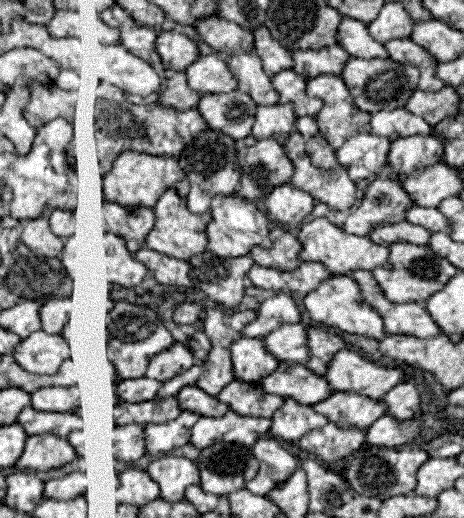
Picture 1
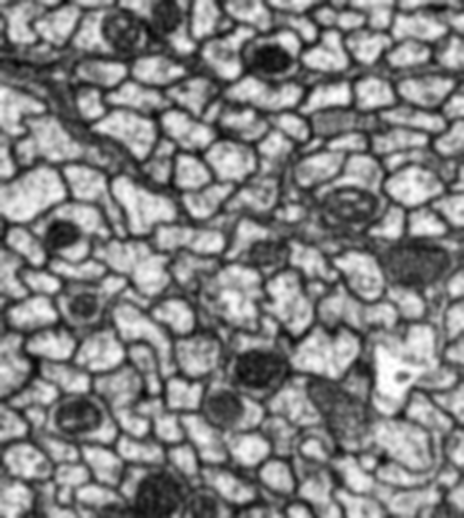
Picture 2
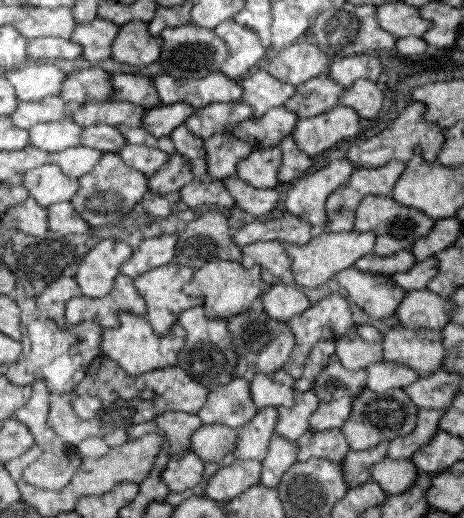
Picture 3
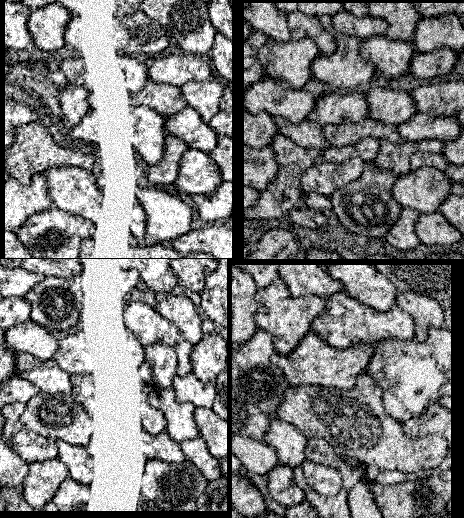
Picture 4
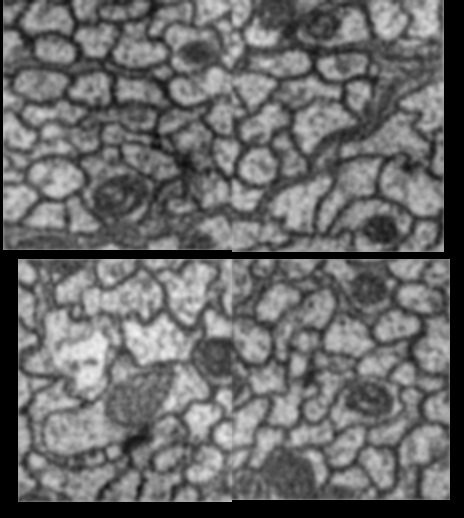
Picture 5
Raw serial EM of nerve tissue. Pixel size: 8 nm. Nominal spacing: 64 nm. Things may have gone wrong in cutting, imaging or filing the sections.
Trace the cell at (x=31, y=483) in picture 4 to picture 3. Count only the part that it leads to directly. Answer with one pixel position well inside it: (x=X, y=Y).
(x=395, y=477)

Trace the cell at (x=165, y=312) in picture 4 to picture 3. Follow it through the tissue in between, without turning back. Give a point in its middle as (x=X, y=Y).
(x=281, y=301)

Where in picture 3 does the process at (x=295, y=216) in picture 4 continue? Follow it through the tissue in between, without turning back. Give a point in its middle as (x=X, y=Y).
(x=153, y=204)

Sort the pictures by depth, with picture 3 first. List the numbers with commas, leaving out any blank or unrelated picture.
3, 1, 2, 5, 4

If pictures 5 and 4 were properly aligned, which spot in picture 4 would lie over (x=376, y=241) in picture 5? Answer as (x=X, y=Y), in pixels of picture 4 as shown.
(x=55, y=249)

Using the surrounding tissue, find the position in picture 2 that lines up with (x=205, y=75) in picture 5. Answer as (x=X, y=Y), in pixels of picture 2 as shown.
(x=261, y=85)

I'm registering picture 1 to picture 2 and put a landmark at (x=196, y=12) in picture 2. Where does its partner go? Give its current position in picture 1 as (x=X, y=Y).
(x=302, y=500)

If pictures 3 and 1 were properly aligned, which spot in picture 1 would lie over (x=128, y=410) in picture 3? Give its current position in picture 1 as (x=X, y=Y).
(x=122, y=120)

